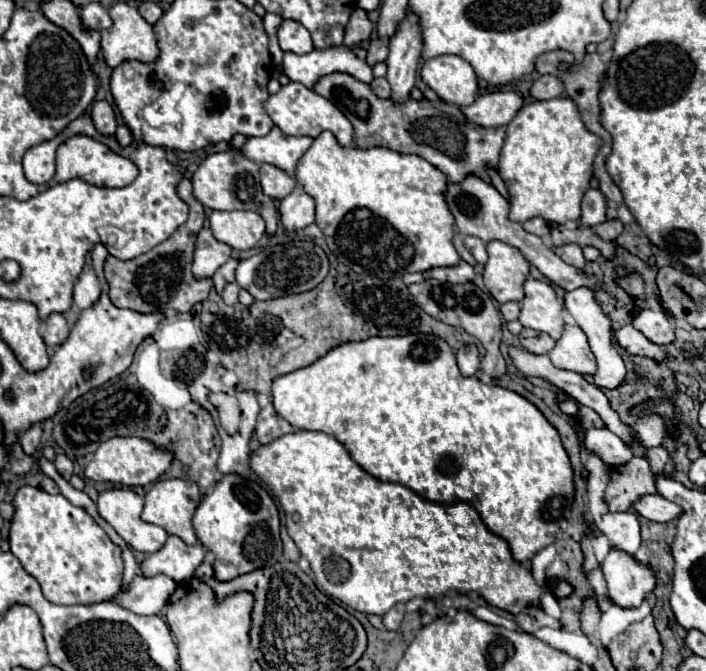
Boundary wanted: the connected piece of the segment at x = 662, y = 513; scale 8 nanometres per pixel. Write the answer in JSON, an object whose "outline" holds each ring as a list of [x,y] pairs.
{"outline":[[[644,494],[644,498],[640,498],[640,502],[632,504],[632,508],[634,508],[634,512],[642,514],[642,518],[648,518],[652,522],[668,522],[682,514],[680,506],[672,504],[670,500],[658,496],[658,494]]]}

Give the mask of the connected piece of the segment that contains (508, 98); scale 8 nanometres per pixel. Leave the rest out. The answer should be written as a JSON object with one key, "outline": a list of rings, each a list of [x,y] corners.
{"outline":[[[488,92],[478,96],[470,106],[462,108],[468,122],[484,128],[506,126],[522,108],[522,96],[518,92]]]}

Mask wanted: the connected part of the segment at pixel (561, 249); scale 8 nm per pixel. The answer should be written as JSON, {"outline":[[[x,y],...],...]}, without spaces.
{"outline":[[[566,244],[566,246],[558,246],[556,250],[554,250],[566,264],[570,264],[570,266],[574,266],[576,270],[584,270],[584,264],[586,264],[586,260],[584,260],[584,256],[582,256],[582,248],[580,246],[576,246],[576,244]]]}

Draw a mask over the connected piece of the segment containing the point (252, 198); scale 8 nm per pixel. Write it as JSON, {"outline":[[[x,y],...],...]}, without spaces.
{"outline":[[[226,150],[218,154],[208,154],[204,162],[200,162],[198,170],[192,174],[192,194],[194,198],[212,210],[252,210],[258,212],[266,222],[266,236],[270,238],[276,232],[278,212],[274,200],[266,196],[260,188],[258,164],[244,158],[238,150]]]}

